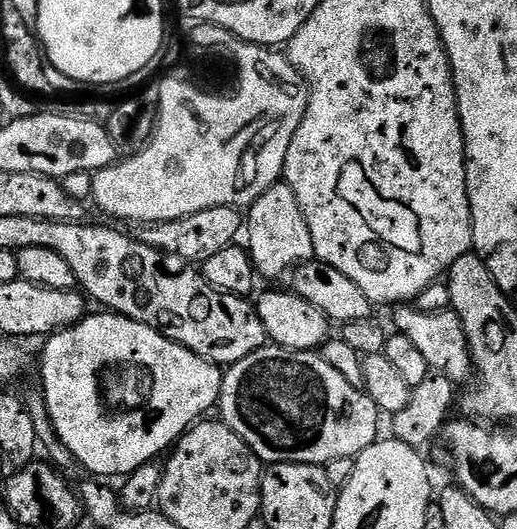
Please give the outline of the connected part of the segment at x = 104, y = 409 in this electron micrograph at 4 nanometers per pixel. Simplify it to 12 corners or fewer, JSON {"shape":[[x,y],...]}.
{"shape":[[117,313],[42,351],[58,439],[128,477],[215,410],[223,368]]}

